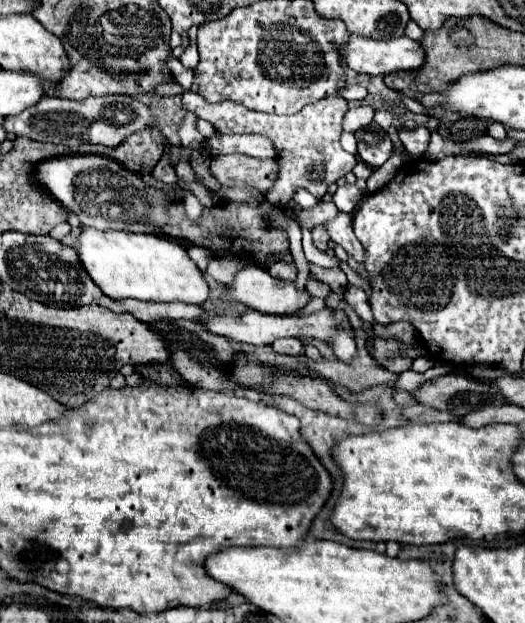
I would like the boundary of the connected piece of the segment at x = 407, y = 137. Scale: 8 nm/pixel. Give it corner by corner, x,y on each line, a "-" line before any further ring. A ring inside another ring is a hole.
401,127
399,137
401,137
401,141
409,153
421,157
427,149
427,143
429,143
429,129
427,127
415,127
415,129

